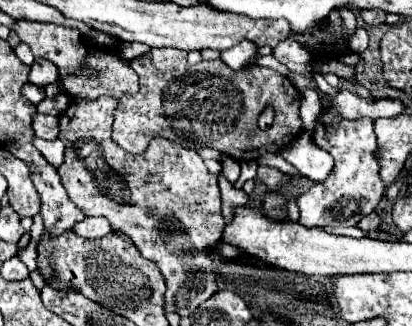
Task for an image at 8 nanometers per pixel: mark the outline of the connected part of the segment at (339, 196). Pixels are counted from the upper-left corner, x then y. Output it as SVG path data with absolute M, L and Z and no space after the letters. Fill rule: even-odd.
M290 73L288 79L294 83L294 87L298 87L298 91L302 93L304 89L316 89L320 103L324 107L324 111L318 115L318 121L314 125L314 133L312 133L312 141L328 151L334 159L334 167L330 171L330 175L312 185L304 195L298 197L298 207L300 207L300 223L306 227L354 227L364 215L372 213L376 209L376 205L380 203L380 199L384 197L386 185L382 183L378 171L380 171L380 163L378 163L378 141L374 135L374 121L372 119L342 119L342 115L338 115L338 111L334 111L334 107L326 107L326 95L320 93L314 75L300 75L300 73Z

